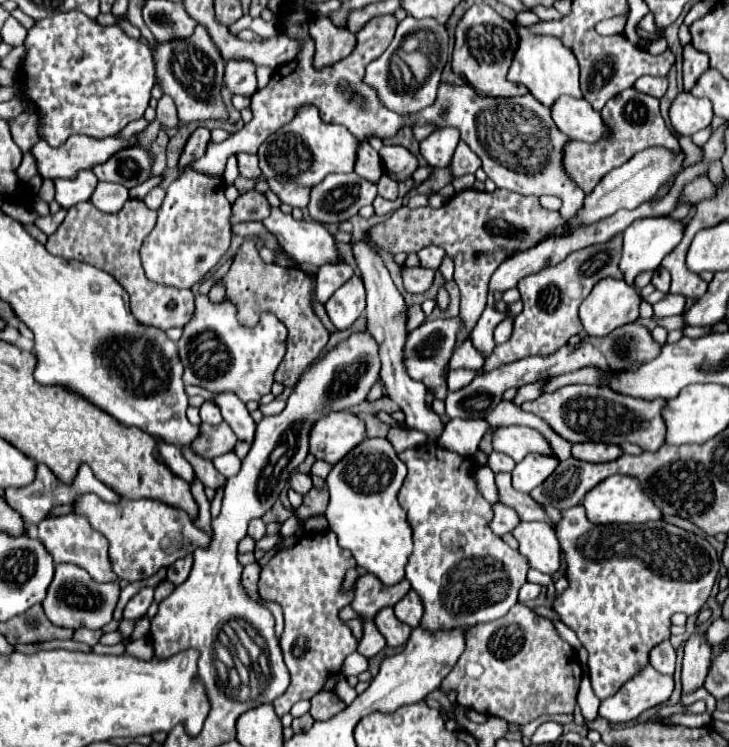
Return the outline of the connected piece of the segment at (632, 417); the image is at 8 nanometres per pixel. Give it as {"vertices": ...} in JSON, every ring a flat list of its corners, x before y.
{"vertices":[[563,386,551,394,541,394,541,398,533,402,525,402,521,408,545,420,551,430,555,430,561,438,571,444,577,442,607,442,607,444,623,444,633,442,643,450,655,452,665,444,665,422,661,410,665,408,665,400,633,400,631,396,621,396,617,392,609,392,609,388,601,386]]}

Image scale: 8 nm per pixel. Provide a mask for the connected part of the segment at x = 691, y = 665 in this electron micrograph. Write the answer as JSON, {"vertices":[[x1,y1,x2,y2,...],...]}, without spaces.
{"vertices":[[705,632,691,634,685,642,685,656,683,656,683,694,703,686,705,672,709,672,709,660,711,660,711,646,705,638]]}

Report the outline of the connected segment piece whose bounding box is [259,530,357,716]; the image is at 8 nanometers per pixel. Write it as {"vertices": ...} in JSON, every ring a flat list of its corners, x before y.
{"vertices":[[323,530,323,532,311,532,311,534,303,534,301,540,297,540,293,546,277,552,269,564,261,570,259,576,259,596,263,600,269,602,277,602,283,610,285,616,285,632,281,636,281,650,285,656,285,664,291,676,291,684,285,690,283,696,279,696,273,706,277,716,285,716,289,714,291,706,299,700,309,700,317,694,317,684,323,684,327,680,327,676,331,672,339,672,343,660,357,650,357,640,351,634,351,628,339,618,339,610,349,606,353,602,353,594,355,588,351,586,347,592,343,592,343,580,345,580,345,572,355,566,353,554,349,550,343,550,337,544,337,536,331,530]]}

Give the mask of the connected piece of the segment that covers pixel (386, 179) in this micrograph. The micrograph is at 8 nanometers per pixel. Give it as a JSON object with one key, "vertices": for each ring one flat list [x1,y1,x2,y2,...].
{"vertices":[[383,174,381,180,377,182,377,186,379,186,379,196,383,196,385,200,395,200,397,198,397,182,391,176]]}

